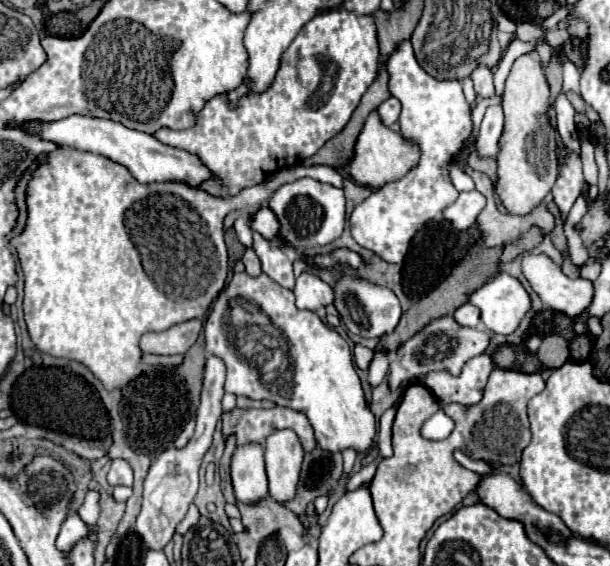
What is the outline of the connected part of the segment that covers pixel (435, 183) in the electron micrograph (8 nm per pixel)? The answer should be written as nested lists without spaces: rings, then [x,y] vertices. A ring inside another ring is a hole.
[[[410,40],[400,42],[400,46],[388,54],[384,66],[390,76],[388,90],[402,104],[398,118],[400,134],[420,150],[420,162],[408,170],[404,178],[380,186],[362,200],[350,216],[350,228],[360,246],[372,250],[386,262],[400,264],[412,236],[426,222],[438,220],[444,208],[458,198],[458,190],[452,186],[448,174],[448,162],[464,150],[464,142],[472,134],[472,108],[466,102],[458,80],[436,80],[420,68]]]

